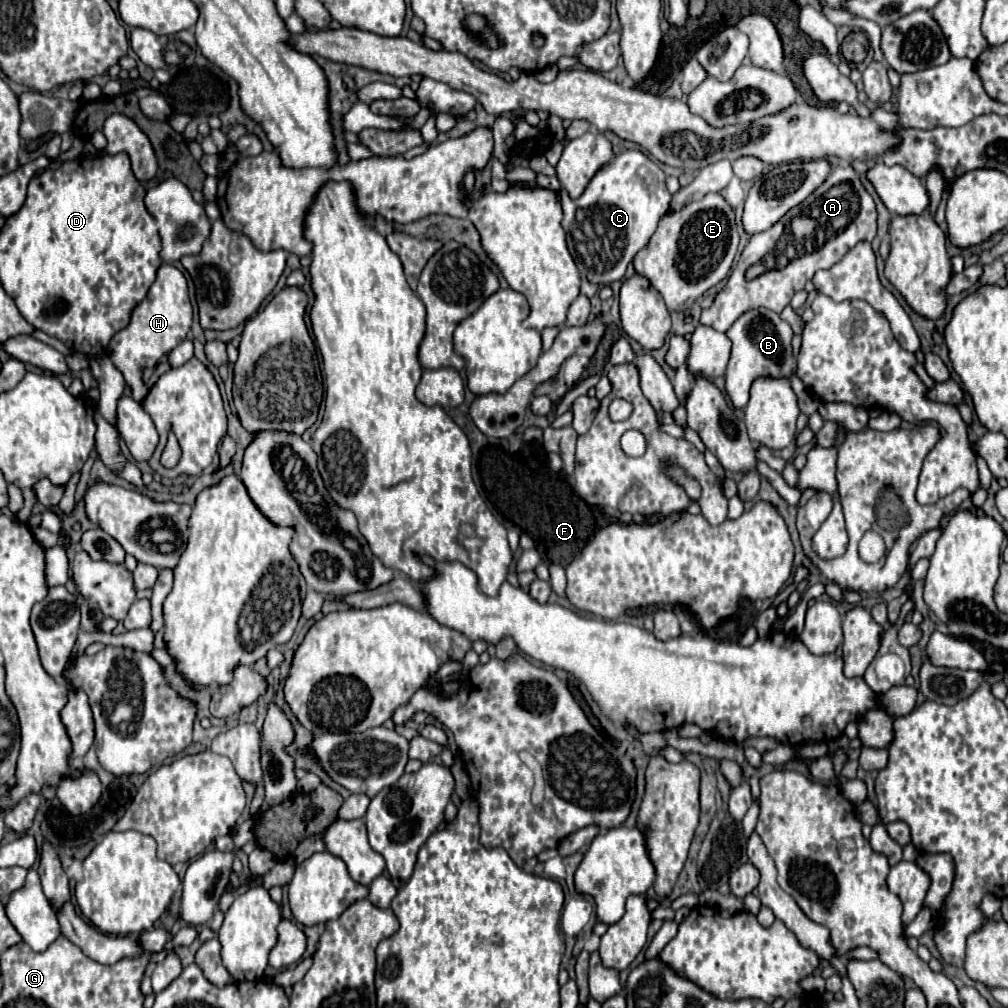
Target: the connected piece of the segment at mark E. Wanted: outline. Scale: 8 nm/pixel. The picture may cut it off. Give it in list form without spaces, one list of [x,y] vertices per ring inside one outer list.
[[[708,194],[680,212],[666,214],[658,222],[648,246],[636,254],[632,264],[636,274],[644,276],[650,288],[664,298],[668,310],[688,310],[698,296],[728,276],[738,242],[734,210],[720,194]]]

